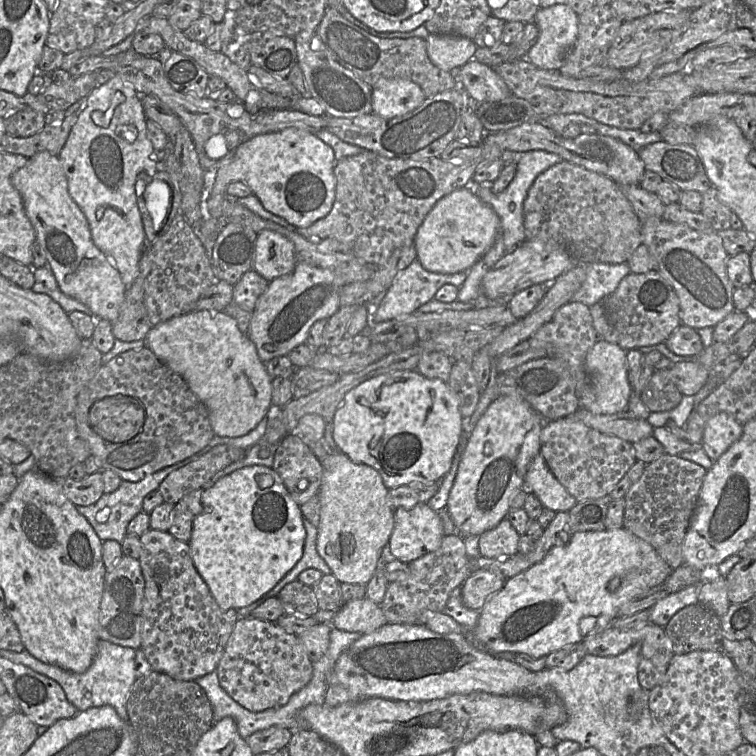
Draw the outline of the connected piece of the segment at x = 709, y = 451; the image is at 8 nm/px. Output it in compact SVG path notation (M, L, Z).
M720 412L705 424L702 449L712 461L717 461L743 433L743 425L732 416Z

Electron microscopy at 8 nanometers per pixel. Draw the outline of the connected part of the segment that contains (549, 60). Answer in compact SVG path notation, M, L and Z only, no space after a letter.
M556 4L548 8L540 8L533 22L539 28L539 37L528 51L526 59L541 69L559 70L577 40L578 15L568 5Z

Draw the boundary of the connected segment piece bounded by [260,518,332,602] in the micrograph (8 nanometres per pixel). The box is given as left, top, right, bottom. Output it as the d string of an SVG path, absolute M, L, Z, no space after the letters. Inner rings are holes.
M306 518L303 519L303 524L306 530L306 539L302 557L290 572L288 572L268 593L260 598L263 599L263 602L269 597L276 597L285 585L294 580L298 580L299 574L306 569L314 568L325 575L332 574L330 567L317 552L317 527L312 525Z

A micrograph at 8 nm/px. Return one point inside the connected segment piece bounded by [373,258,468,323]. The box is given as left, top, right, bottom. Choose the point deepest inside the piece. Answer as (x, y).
(413, 286)

